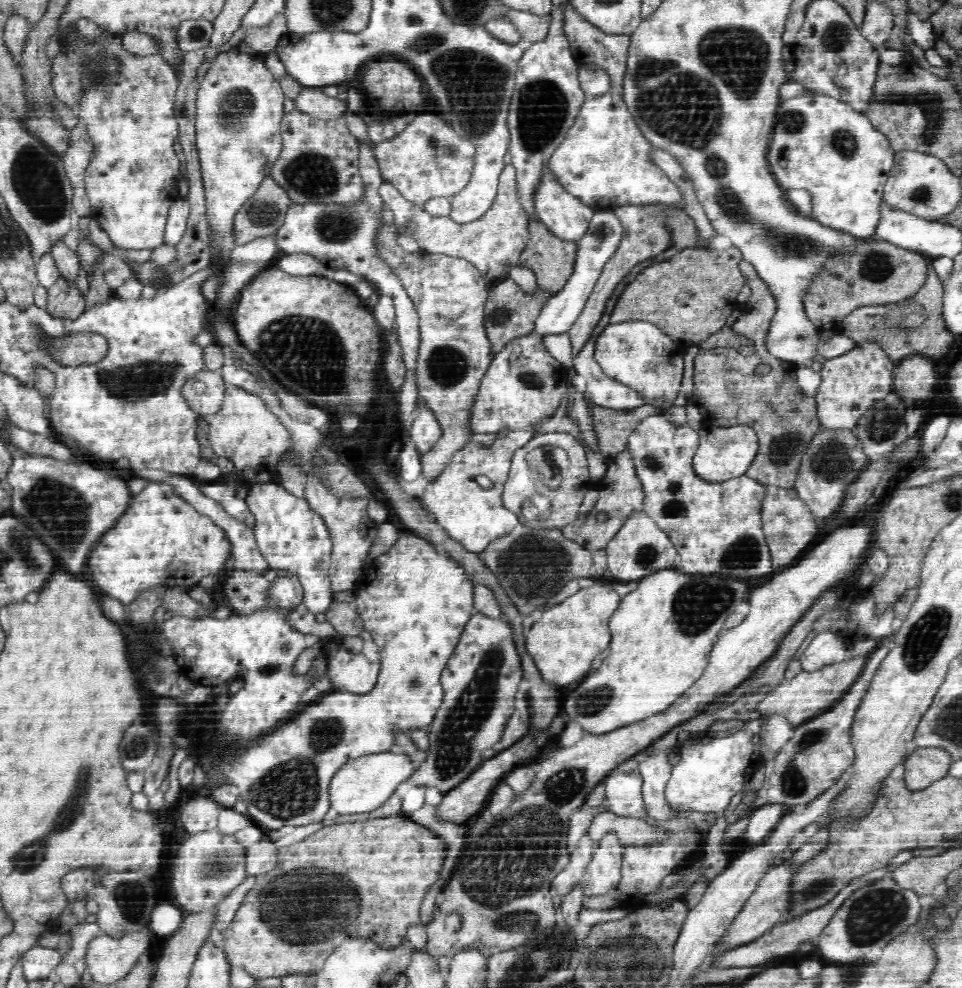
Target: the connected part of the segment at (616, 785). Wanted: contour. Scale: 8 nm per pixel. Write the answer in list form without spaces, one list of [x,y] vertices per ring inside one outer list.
[[[638,772],[614,774],[606,780],[605,793],[608,808],[616,816],[643,818],[643,778]]]

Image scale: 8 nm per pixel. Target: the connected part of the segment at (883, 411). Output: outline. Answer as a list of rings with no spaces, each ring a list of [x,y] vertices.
[[[892,391],[860,418],[853,433],[861,440],[870,463],[879,461],[911,436],[905,422],[906,410],[904,400]]]

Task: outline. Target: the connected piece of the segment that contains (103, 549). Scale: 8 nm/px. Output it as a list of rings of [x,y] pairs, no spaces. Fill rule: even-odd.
[[[150,476],[148,485],[132,498],[128,510],[90,553],[88,568],[96,588],[126,606],[140,592],[158,584],[166,588],[188,588],[204,576],[220,579],[229,573],[226,564],[232,547],[224,530],[172,488],[172,483],[156,482]]]

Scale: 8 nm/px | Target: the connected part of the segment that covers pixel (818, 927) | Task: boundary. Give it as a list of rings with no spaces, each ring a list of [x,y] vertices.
[[[886,866],[885,868],[874,870],[861,878],[852,880],[849,886],[846,886],[825,906],[822,906],[820,909],[814,909],[808,913],[804,913],[803,916],[798,916],[794,918],[794,920],[784,920],[775,928],[772,928],[772,932],[770,934],[765,933],[760,939],[739,946],[738,948],[724,951],[721,955],[714,955],[711,962],[707,963],[707,967],[705,967],[705,969],[712,970],[712,968],[744,968],[744,966],[758,966],[758,964],[768,962],[768,960],[770,960],[770,958],[774,958],[774,956],[784,956],[786,952],[788,952],[788,954],[790,954],[790,952],[796,952],[800,944],[804,943],[806,940],[818,938],[818,936],[820,936],[820,934],[824,931],[824,928],[830,922],[830,919],[833,917],[833,914],[840,909],[840,906],[842,906],[842,904],[844,904],[844,902],[850,898],[856,890],[864,888],[876,880],[887,879],[892,871],[892,868],[888,868],[888,866]]]

